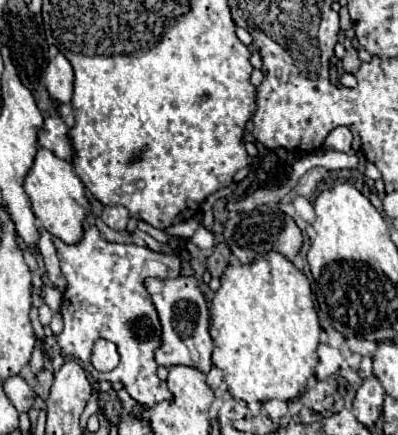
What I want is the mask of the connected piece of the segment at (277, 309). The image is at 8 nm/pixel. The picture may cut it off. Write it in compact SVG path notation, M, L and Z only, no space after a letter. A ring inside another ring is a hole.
M270 251L268 255L262 255L248 265L228 265L220 283L222 287L212 299L212 363L224 371L224 381L230 395L246 403L268 399L296 399L306 387L308 379L316 375L316 347L320 345L322 333L312 301L310 281L300 269L296 269L288 259L284 259L284 255Z

